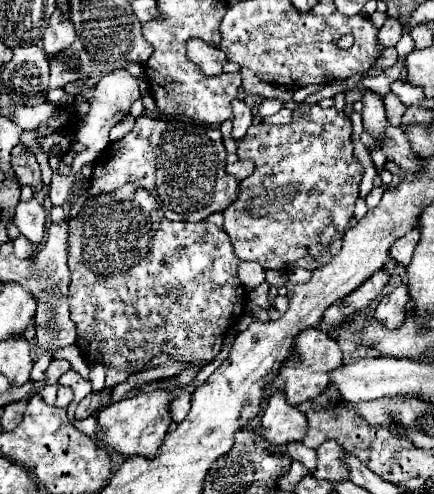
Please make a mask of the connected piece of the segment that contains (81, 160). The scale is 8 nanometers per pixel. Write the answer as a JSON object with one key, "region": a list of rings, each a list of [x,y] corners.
{"region":[[[122,68],[106,74],[106,76],[96,84],[96,88],[94,88],[94,98],[92,98],[92,102],[90,102],[90,110],[88,110],[86,116],[82,116],[82,126],[76,130],[76,140],[78,140],[80,144],[84,144],[86,150],[74,156],[74,162],[72,162],[71,165],[72,173],[80,172],[80,168],[82,168],[84,164],[90,164],[90,162],[94,162],[94,160],[100,156],[100,152],[108,146],[108,132],[110,132],[110,128],[112,128],[114,124],[118,124],[118,122],[128,114],[130,104],[132,104],[134,100],[138,100],[138,98],[140,98],[138,80],[136,80],[134,76],[130,76],[130,74],[128,74],[126,70],[122,70]]]}

